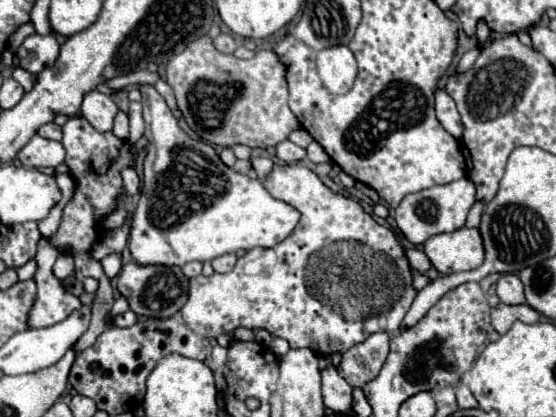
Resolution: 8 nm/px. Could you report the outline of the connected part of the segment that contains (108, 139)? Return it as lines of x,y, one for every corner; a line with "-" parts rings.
70,118
62,126
64,138
62,144
66,148
66,164
70,166
70,174
76,180
76,194
68,202
62,214
62,224
58,232
50,238
54,246
58,246
62,252
72,250
72,246
84,246
86,252
92,250
96,244
96,222
100,224
104,216
114,210
116,198
124,192
120,170
128,164
132,166
134,156
130,154
130,144
116,138
112,132
96,132
86,118

